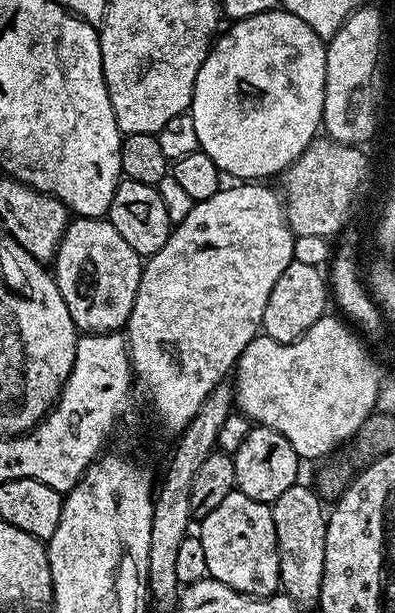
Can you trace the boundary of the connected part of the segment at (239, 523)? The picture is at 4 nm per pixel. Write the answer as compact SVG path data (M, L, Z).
M239 490L226 498L204 520L199 521L198 535L206 554L208 576L247 596L274 596L281 591L278 542L269 505L246 498Z

